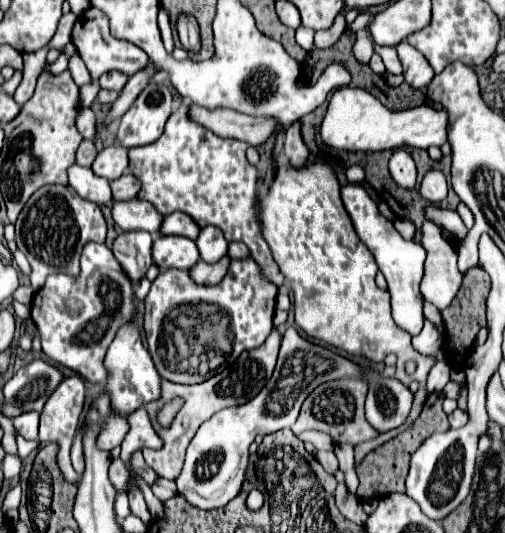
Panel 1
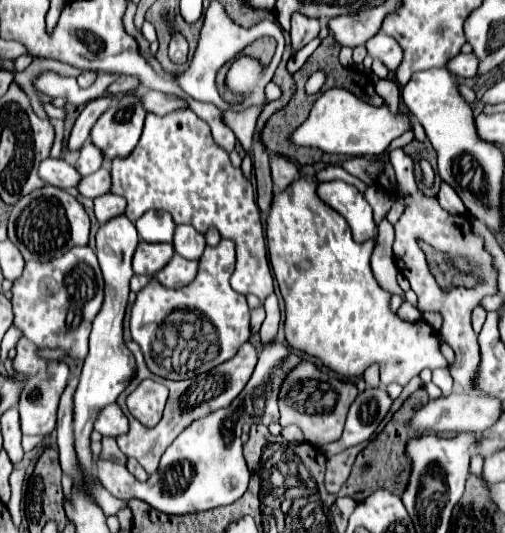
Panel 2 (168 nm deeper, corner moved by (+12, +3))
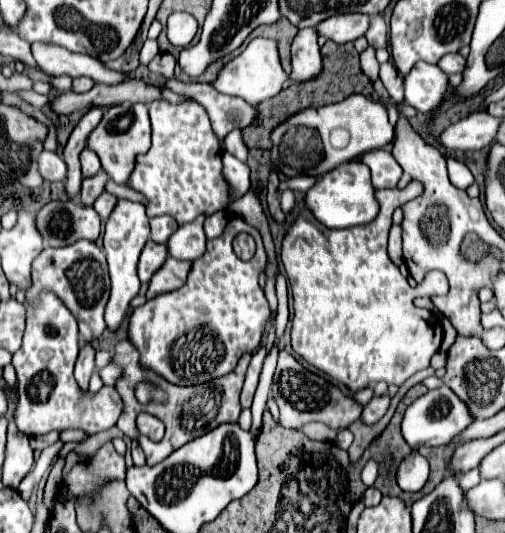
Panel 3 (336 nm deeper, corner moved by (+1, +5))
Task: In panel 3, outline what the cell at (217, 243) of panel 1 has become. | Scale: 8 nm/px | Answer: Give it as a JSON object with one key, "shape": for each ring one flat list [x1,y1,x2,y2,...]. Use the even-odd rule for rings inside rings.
{"shape":[[200,215,187,223,181,225,167,241,169,247,169,255,175,259,187,259,187,261,195,261,199,259,199,255,203,255,203,251,207,249,207,237,203,229,205,216]]}

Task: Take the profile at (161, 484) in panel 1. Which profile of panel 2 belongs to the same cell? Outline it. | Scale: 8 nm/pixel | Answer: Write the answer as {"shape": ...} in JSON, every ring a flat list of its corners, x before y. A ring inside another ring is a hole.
{"shape":[[128,457,126,467,128,467,128,471,130,471,136,479,140,479,140,481,146,481,146,479,148,479,148,473,144,471,144,467,142,467,134,457]]}

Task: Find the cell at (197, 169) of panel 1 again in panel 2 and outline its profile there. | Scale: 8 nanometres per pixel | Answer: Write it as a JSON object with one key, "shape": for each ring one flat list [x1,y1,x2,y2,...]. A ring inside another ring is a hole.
{"shape":[[176,109,168,113,168,117,158,117,154,113,146,115,144,133,132,155,112,161,110,193,128,201,126,217,130,221,136,221,150,209,162,209,172,215,174,223,188,223,200,233,208,227,216,227,222,237,236,241,238,261,230,279,232,289,244,295,254,293,260,301,274,291,254,187,242,175,242,169,230,163,228,153,214,143,208,123,192,109]]}

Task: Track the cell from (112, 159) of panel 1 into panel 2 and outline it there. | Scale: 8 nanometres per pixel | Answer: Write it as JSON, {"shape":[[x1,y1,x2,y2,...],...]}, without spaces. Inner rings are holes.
{"shape":[[86,143,82,149,80,149,80,157,76,161,76,171,86,177,90,173,94,173,96,169,100,169,102,165,102,157,100,157,100,149,96,149,92,143]]}

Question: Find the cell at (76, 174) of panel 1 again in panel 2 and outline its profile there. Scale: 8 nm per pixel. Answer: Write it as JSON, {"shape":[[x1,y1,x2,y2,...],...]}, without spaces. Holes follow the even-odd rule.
{"shape":[[48,157,40,163,38,175,44,183,60,187,60,189,76,187,76,181,80,181,80,175,76,173,76,169,70,163,66,163,64,159,52,159,52,157]]}

